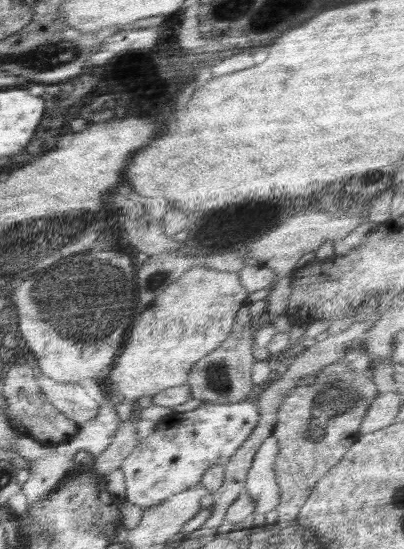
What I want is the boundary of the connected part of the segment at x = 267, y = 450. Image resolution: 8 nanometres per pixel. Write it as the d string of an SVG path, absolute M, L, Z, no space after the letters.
M270 436L268 440L264 440L260 450L256 452L254 462L251 463L252 468L249 469L246 477L244 492L248 492L250 497L256 501L256 508L251 516L244 518L241 524L234 523L232 531L266 525L266 514L274 511L279 503L278 475L274 472L276 454L278 454L278 444Z

